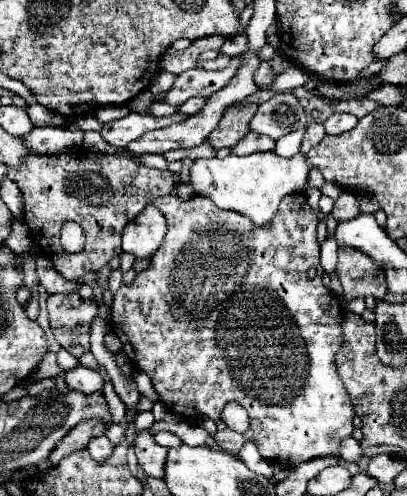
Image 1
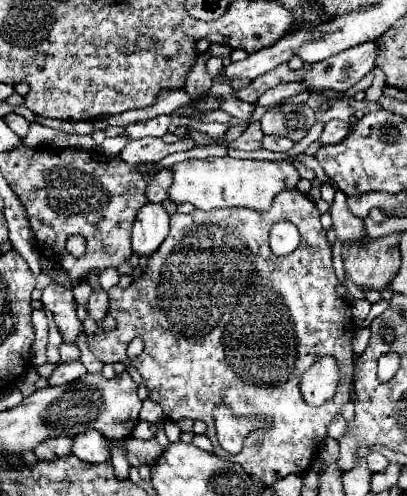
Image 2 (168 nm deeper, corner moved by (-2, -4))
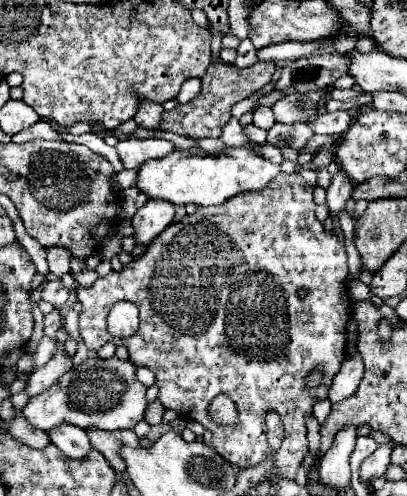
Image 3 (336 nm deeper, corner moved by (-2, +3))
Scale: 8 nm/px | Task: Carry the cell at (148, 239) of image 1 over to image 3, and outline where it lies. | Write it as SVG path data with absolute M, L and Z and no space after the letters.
M148 200L132 218L134 240L148 246L174 220L174 206L166 200Z

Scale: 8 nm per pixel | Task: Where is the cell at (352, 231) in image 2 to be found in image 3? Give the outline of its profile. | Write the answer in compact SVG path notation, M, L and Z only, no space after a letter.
M338 172L334 178L332 178L332 182L330 182L330 186L328 186L328 198L326 198L326 206L338 216L344 208L346 208L346 202L350 200L350 196L352 196L352 182L346 178L346 174L344 172Z

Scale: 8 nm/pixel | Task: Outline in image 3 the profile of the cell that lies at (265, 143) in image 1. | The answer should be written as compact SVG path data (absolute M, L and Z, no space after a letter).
M274 124L270 130L268 130L268 144L274 144L274 146L280 146L280 148L294 148L294 150L300 150L306 140L312 136L312 128L308 124Z

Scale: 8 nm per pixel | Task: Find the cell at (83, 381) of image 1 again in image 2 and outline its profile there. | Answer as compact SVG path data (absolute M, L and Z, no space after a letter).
M70 361L70 363L58 363L58 367L54 369L54 373L48 377L48 385L56 387L56 385L66 385L74 379L78 379L80 375L86 373L86 367L80 361Z

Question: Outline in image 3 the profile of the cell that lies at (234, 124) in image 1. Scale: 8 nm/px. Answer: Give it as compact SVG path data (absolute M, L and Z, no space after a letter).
M248 124L244 128L244 134L248 136L250 142L256 142L256 144L264 144L266 142L266 130L262 130L262 128L254 126L254 124Z

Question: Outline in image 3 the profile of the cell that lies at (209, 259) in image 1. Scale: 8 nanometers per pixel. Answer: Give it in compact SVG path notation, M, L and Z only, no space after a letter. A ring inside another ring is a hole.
M280 172L280 176L276 176L276 180L272 180L272 184L268 184L268 188L264 188L262 192L248 192L248 194L240 194L240 196L232 196L228 198L224 204L220 206L208 206L208 208L198 208L194 214L184 216L184 220L180 222L172 222L164 232L160 232L160 236L156 236L156 240L152 240L152 244L146 248L146 252L134 260L130 266L124 266L122 272L112 272L104 278L98 278L92 286L78 286L76 288L76 298L82 304L82 314L80 314L80 336L84 340L84 344L90 350L100 350L102 344L106 344L108 340L114 342L116 346L126 346L130 352L130 362L136 366L146 366L154 372L156 376L156 386L160 388L158 400L162 402L164 408L170 408L174 412L178 412L182 418L188 420L196 420L200 422L204 428L208 428L214 436L214 450L226 458L230 464L238 466L238 468L252 468L256 464L260 464L268 452L270 446L266 442L266 424L264 424L264 412L266 410L276 410L282 416L284 422L284 440L280 444L280 448L272 454L276 470L280 472L280 476L284 476L286 480L294 480L296 472L306 456L306 420L312 418L312 406L318 400L326 400L328 398L328 390L330 384L334 380L334 376L340 370L340 364L344 360L344 352L346 352L346 324L350 320L352 314L352 300L348 296L348 262L346 262L346 250L342 248L342 244L338 242L336 234L330 234L324 230L322 222L318 222L314 210L316 210L316 202L312 196L314 188L310 184L304 182L304 178L300 174L284 174ZM300 292L306 292L304 296L300 296ZM118 300L128 300L134 302L140 310L140 328L128 336L128 338L114 338L108 334L106 330L106 316L110 312L110 308L114 306L114 302ZM308 366L310 368L322 368L324 370L324 380L320 384L320 388L306 392L304 388L304 378L308 374ZM220 392L226 392L238 406L240 410L240 420L236 426L218 426L208 418L208 404L212 402L212 398Z

